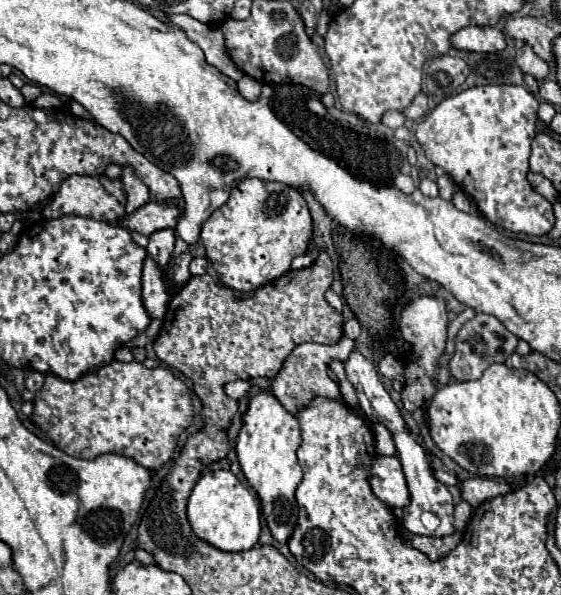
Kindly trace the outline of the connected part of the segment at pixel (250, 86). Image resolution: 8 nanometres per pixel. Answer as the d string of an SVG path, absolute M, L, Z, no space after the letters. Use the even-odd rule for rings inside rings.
M244 76L244 78L238 82L238 90L240 90L240 94L242 94L246 100L254 102L254 100L260 98L260 94L262 94L262 84L260 84L258 80L250 78L250 76Z

